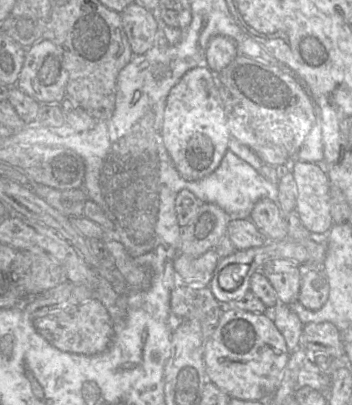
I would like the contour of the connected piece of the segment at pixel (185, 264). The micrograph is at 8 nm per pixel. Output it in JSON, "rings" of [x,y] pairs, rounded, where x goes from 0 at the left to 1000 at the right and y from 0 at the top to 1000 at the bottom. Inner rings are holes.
{"rings":[[[608,615],[560,637],[509,627],[494,642],[494,662],[523,699],[594,709],[625,640]]]}

